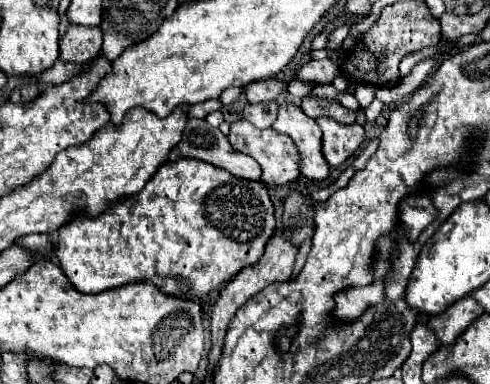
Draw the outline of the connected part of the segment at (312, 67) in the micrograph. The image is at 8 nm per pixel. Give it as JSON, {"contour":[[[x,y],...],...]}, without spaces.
{"contour":[[[331,58],[319,60],[319,62],[307,62],[301,66],[301,70],[297,72],[297,78],[301,82],[311,82],[315,80],[317,84],[331,84],[331,80],[337,76],[339,68]]]}

